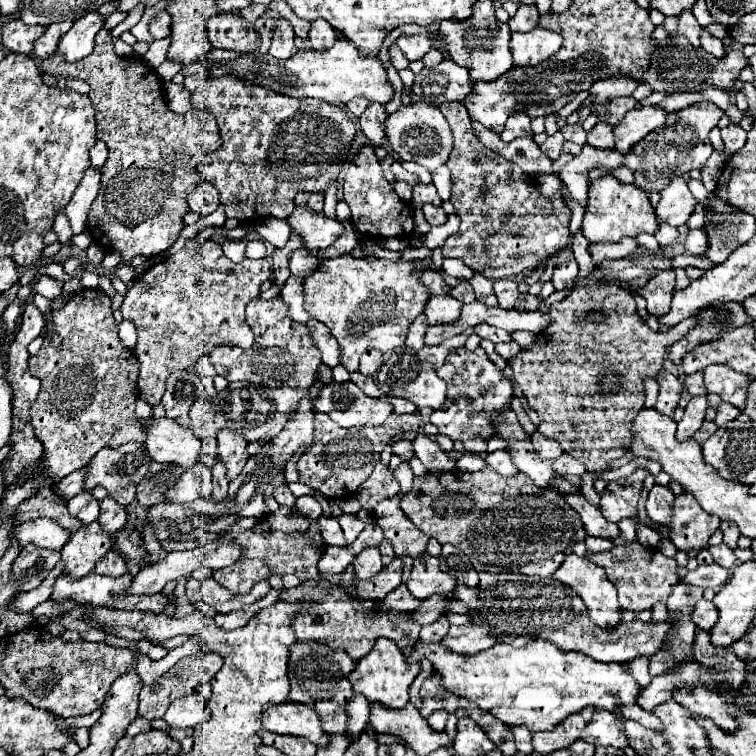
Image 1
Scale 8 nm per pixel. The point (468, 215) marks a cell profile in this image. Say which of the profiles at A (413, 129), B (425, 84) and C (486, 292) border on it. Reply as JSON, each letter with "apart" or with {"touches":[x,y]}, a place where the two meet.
{"A":{"touches":[450,130]},"B":{"touches":[448,101]},"C":{"touches":[483,275]}}

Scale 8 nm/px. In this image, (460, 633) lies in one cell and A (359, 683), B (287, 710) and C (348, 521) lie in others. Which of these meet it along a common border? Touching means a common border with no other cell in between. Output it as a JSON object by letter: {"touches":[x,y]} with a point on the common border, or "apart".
{"A":"apart","B":"apart","C":"apart"}

